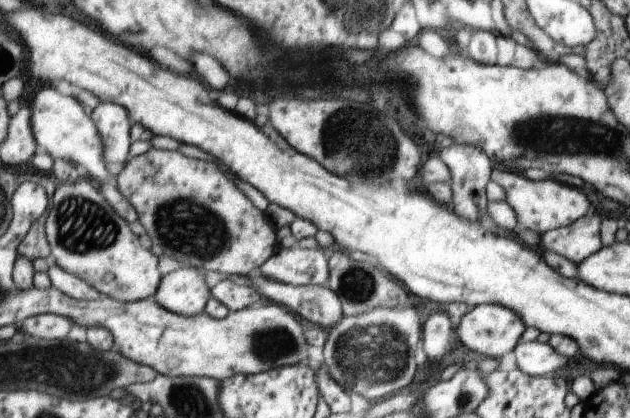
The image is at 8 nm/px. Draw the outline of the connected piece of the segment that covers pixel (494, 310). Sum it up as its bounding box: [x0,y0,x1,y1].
[454,303,525,360]

